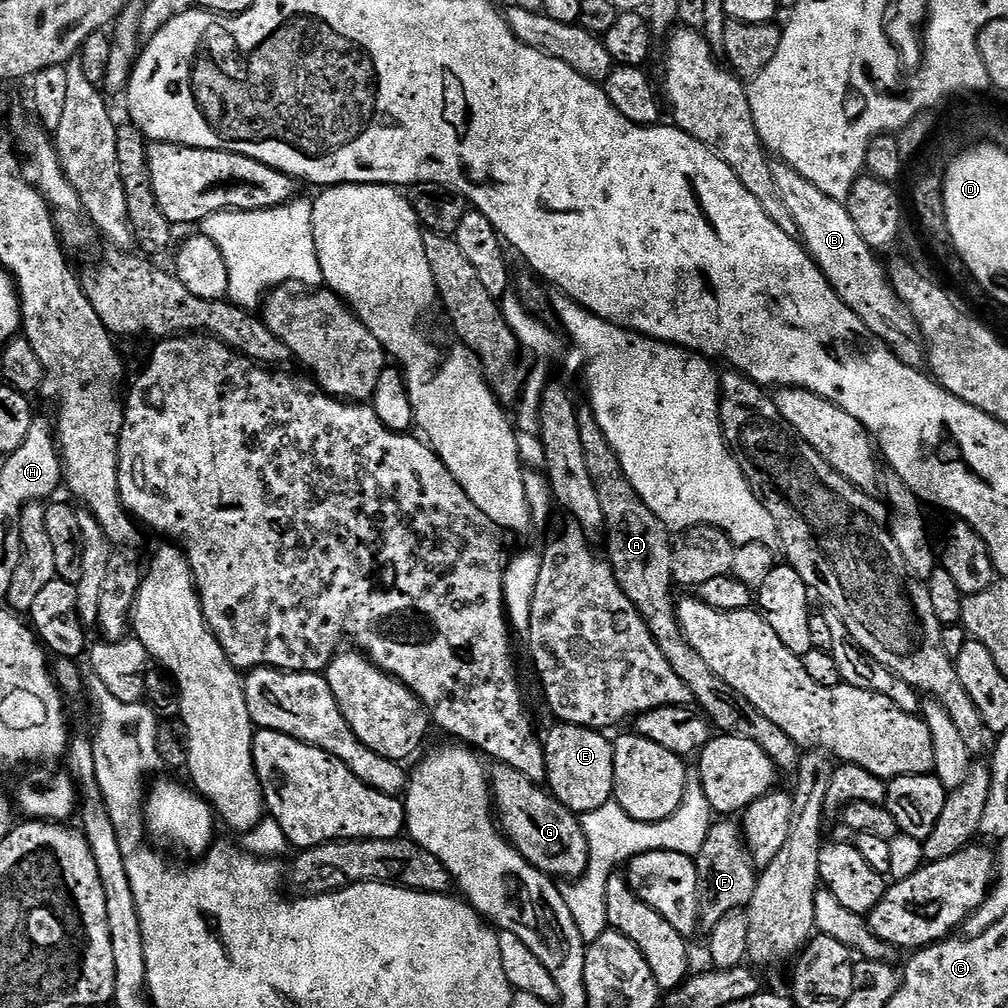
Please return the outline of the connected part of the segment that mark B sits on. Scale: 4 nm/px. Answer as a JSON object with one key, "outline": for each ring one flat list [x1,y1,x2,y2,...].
{"outline":[[783,162,773,163,774,186,778,186,778,195,790,210,794,222,798,222,799,237,804,246,828,279,828,285,836,291,838,298,858,318,862,318,865,326,879,340,891,347,892,353,908,368,923,369,926,364,926,349,920,339,920,330,916,327,910,310,896,296,892,282,888,278,885,265,880,265,877,253,872,251,866,242,862,242,862,234,854,227,848,213,847,203,830,198,830,194,822,194,814,182,802,178,798,170]]}

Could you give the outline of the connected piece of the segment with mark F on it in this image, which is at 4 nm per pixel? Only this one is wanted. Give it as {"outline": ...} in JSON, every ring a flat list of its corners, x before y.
{"outline":[[720,818,713,823,710,834,706,834,706,842,702,842,702,850,698,850,695,856,696,871,700,873,698,882,698,902,700,903,700,928,705,933,711,934,714,926,726,918,726,914,743,909,754,898,754,886,758,875,751,859,749,859,748,848,744,844,742,828,739,823,736,824,732,818]]}

